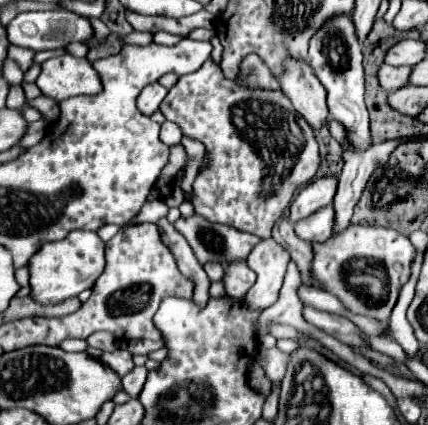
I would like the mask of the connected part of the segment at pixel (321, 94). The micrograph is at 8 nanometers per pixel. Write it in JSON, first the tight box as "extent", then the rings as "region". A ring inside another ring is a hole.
{"extent":[279,57,329,131],"region":[[[287,57],[287,61],[283,61],[283,77],[279,77],[279,83],[293,107],[315,131],[319,131],[319,127],[325,125],[329,111],[325,103],[325,89],[315,77],[311,65],[307,61]]]}

